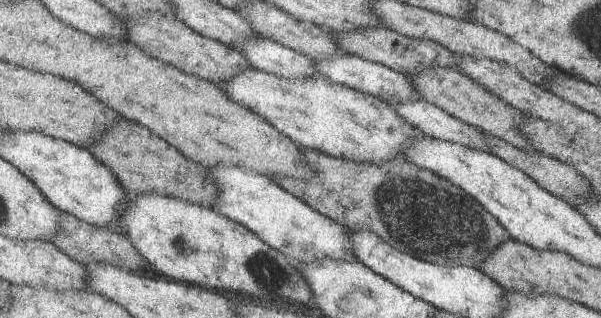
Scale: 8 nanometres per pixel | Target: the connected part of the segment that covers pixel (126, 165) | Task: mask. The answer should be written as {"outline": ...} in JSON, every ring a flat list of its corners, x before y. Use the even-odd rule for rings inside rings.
{"outline":[[127,121,117,123,109,132,109,139,95,143,89,149,99,161,112,169,129,194,136,197,158,193,209,208,219,203,219,187,214,173,203,169,201,165,195,165,163,137,154,135,141,124]]}

